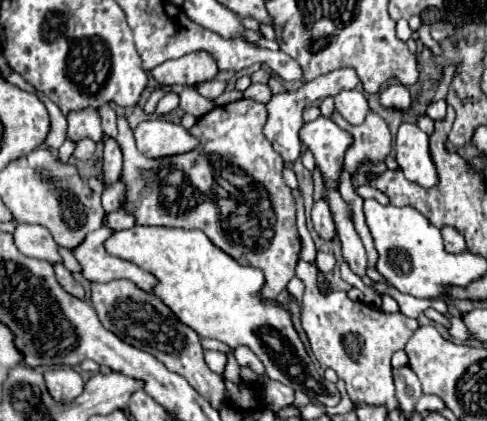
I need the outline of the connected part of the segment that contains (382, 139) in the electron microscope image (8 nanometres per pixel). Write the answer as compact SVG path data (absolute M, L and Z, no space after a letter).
M334 111L334 117L332 121L348 131L352 135L352 145L348 147L346 151L346 157L344 157L344 167L354 173L354 169L362 163L362 161L384 161L386 155L390 153L390 143L392 143L392 137L390 137L390 129L386 125L386 121L370 111L366 121L358 127L346 123L342 119L340 113Z

